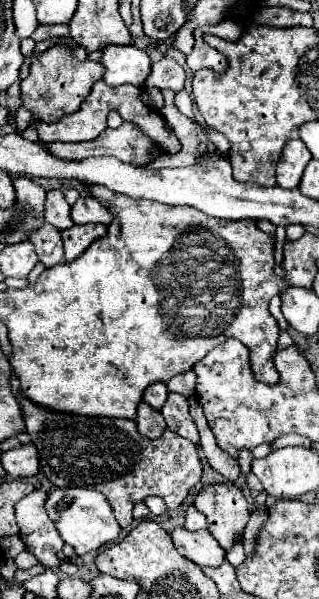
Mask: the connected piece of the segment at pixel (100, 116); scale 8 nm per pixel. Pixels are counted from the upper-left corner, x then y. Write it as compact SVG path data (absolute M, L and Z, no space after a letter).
M104 79L96 81L90 95L84 99L82 109L78 109L76 113L70 113L66 117L62 117L58 123L36 123L36 131L42 143L52 143L52 141L88 141L88 139L96 139L98 133L104 131L106 127L106 115L108 111L118 111L122 115L124 121L132 121L136 123L154 143L156 149L162 153L176 153L180 151L180 141L178 137L164 127L164 119L158 111L152 111L150 107L146 107L140 101L140 93L142 89L134 87L134 85L118 85L118 87L110 87L104 83Z

